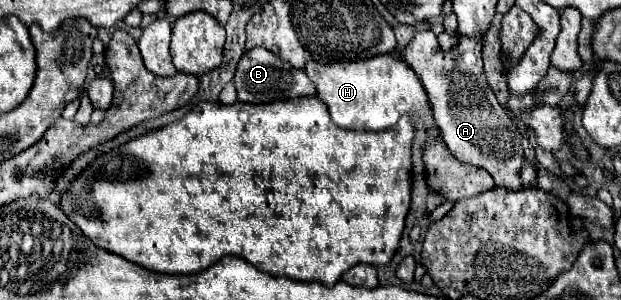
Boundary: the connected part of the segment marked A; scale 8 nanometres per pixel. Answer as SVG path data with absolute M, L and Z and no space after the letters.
M423 30L407 46L403 60L417 72L421 84L425 86L435 122L441 130L447 150L463 164L487 170L497 186L519 190L523 166L521 132L509 118L509 112L497 102L493 90L485 80L481 50L481 38L461 36L461 42L455 50L443 52L433 32Z

